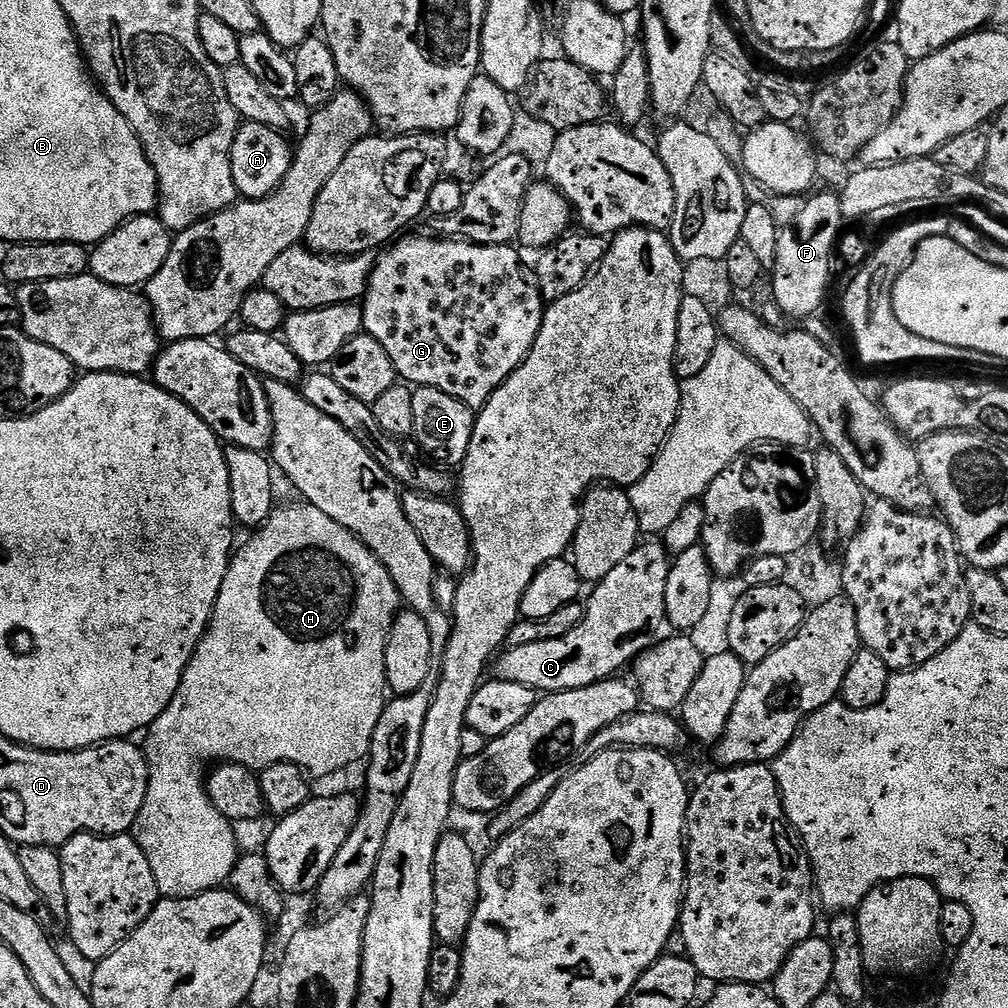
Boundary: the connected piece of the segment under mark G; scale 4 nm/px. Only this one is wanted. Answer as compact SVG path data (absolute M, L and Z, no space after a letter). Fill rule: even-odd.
M408 236L397 239L383 253L384 257L375 261L372 276L368 280L368 288L362 297L364 310L363 331L373 336L375 340L390 354L390 362L394 362L397 377L412 386L433 388L450 394L450 398L458 398L467 408L479 410L491 398L494 390L502 386L514 374L514 370L526 359L532 351L534 342L538 338L538 330L544 321L546 301L540 294L540 287L536 284L536 277L526 265L520 261L515 247L507 244L471 244L468 240L459 238L437 238L432 236Z

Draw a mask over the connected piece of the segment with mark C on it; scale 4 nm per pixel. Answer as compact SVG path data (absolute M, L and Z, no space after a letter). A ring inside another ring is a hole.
M663 543L637 544L624 561L618 562L593 587L596 589L592 597L584 604L582 622L570 634L501 651L494 664L495 679L522 682L522 686L530 686L538 694L547 694L578 690L615 677L619 668L627 664L629 667L636 657L651 648L657 639L656 631L665 627L666 578L670 578L671 569L670 553Z

